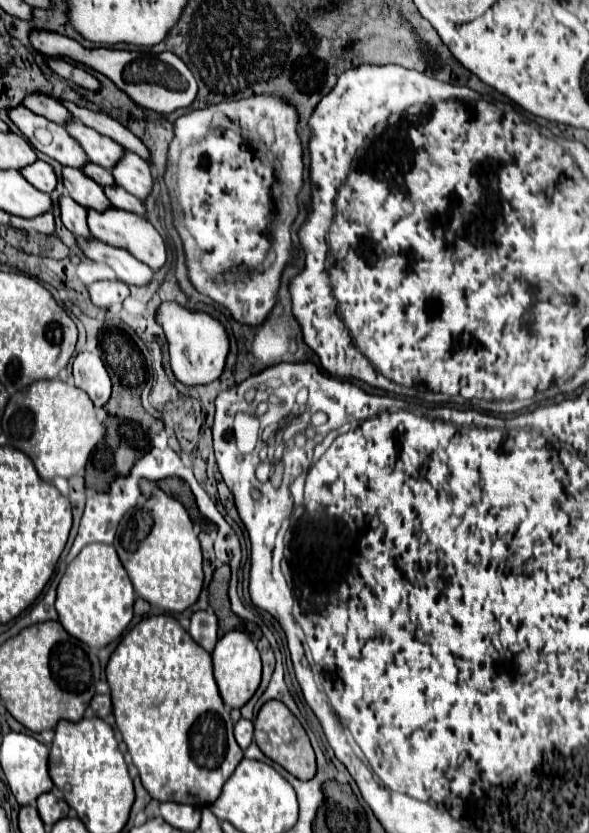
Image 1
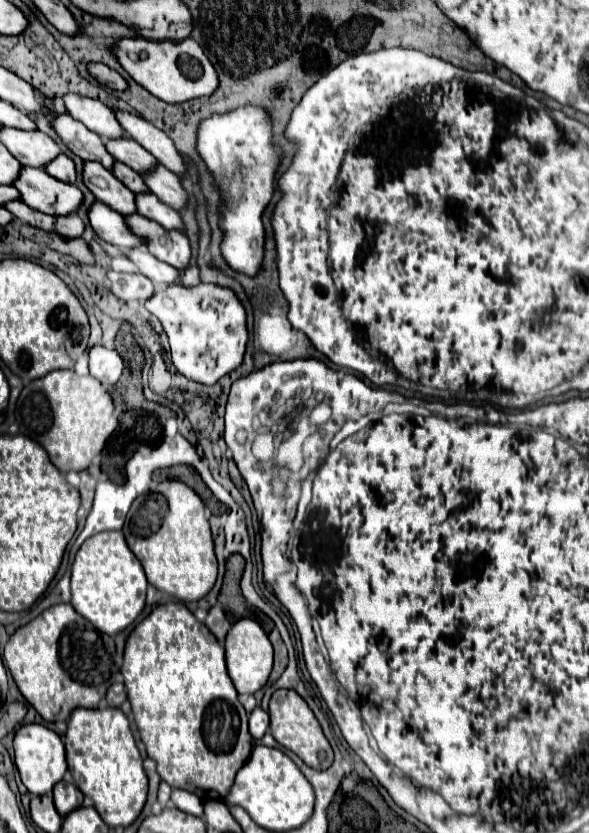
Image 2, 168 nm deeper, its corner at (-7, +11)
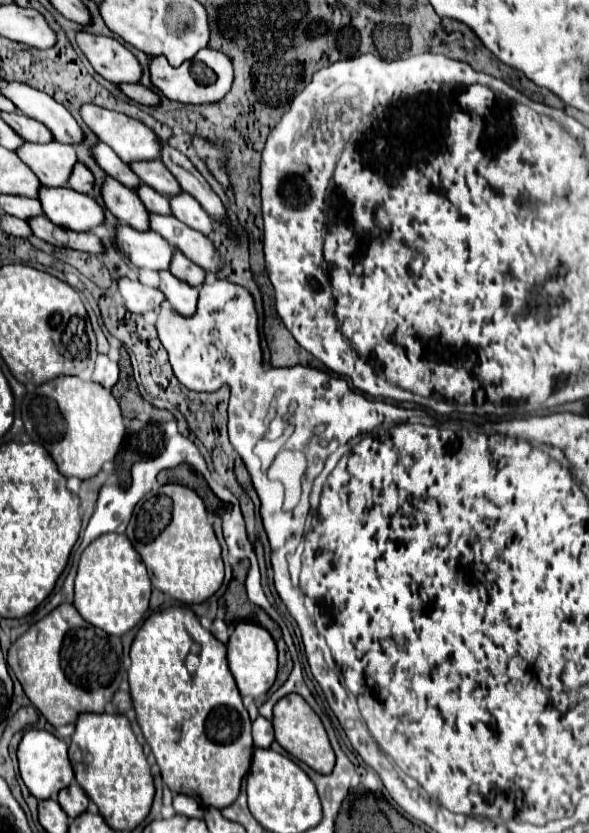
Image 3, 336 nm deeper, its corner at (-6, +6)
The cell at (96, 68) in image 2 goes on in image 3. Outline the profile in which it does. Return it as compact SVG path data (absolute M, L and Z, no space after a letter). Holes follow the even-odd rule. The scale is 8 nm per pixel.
M121 83L117 87L119 87L121 93L125 93L129 99L133 99L133 101L137 101L141 105L155 105L155 103L159 103L159 97L151 89L143 87L139 83L129 83L129 85Z

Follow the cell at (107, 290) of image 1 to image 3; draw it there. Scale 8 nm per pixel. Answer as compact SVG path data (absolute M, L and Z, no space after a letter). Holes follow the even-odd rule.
M121 277L117 281L119 285L119 293L125 301L125 307L131 313L143 313L143 311L153 311L161 305L161 301L165 299L163 293L159 289L141 285L139 281L131 281L129 277Z

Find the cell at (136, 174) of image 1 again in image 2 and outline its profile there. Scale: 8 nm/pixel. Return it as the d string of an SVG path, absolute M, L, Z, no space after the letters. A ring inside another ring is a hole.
M162 164L146 174L146 186L152 194L156 194L164 204L168 204L174 210L184 210L188 204L188 192L184 190L180 178L166 170Z

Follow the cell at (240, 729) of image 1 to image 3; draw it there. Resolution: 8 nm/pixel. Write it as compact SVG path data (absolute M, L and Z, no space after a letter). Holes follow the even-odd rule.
M257 717L253 721L253 741L255 741L255 747L269 747L271 741L273 741L273 725L269 719L265 717Z

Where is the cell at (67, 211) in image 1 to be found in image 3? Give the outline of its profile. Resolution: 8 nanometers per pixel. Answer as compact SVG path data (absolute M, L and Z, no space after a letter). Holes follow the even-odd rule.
M119 223L115 227L115 243L135 267L161 271L171 263L173 247L155 231L135 231L133 227Z

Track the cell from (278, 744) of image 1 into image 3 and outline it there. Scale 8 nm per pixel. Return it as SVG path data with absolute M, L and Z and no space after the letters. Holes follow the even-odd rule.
M287 695L283 699L279 699L273 707L273 727L275 727L275 739L277 743L291 753L293 757L297 757L299 761L303 761L305 765L309 765L313 771L317 773L331 773L335 767L335 753L329 745L327 733L323 729L321 719L317 717L317 713L307 705L307 701L301 699L301 695Z

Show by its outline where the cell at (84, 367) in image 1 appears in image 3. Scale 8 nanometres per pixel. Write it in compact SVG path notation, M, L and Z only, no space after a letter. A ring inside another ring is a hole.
M99 355L95 361L95 371L93 371L93 381L111 389L119 380L119 367L115 361L111 361L107 355Z

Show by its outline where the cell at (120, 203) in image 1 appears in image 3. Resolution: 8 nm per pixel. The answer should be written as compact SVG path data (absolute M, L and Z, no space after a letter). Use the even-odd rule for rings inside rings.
M151 213L149 215L149 225L169 245L181 249L193 263L197 263L205 271L217 273L217 269L221 267L221 261L217 259L217 249L211 243L211 239L207 235L187 227L185 223L181 223L173 215Z

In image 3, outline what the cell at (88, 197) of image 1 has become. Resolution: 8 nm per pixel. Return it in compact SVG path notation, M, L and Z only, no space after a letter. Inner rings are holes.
M105 177L101 185L101 197L105 201L105 207L123 225L131 225L137 231L149 229L149 211L145 209L135 191L123 187L123 183L119 183L117 179Z

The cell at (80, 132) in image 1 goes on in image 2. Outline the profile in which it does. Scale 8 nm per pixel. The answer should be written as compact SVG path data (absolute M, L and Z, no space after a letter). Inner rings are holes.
M118 138L118 140L106 140L106 150L122 164L130 166L138 174L146 174L148 170L154 170L158 160L144 150L136 140L132 138Z

